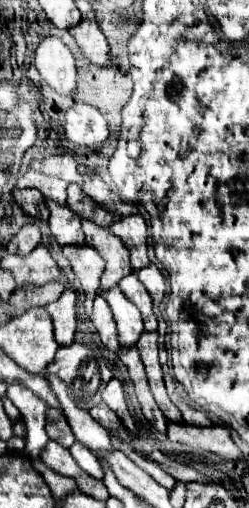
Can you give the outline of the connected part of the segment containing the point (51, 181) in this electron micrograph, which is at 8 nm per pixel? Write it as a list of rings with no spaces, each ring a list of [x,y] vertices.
[[[30,168],[25,177],[27,178],[28,184],[39,189],[44,197],[54,199],[54,201],[58,201],[60,205],[64,205],[64,189],[67,190],[70,183],[56,177],[46,176],[41,172],[41,169],[35,171],[35,169]]]

